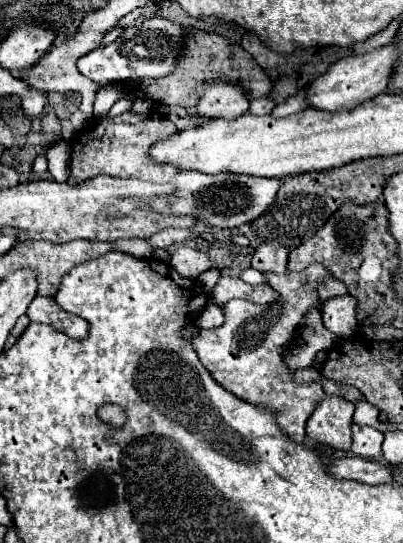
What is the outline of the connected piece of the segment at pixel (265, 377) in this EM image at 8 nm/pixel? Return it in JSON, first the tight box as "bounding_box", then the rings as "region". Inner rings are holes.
{"bounding_box":[192,265,330,443],"region":[[[310,265],[306,271],[302,273],[294,273],[294,271],[286,271],[282,275],[278,273],[266,273],[266,281],[270,283],[270,287],[274,287],[282,299],[272,303],[272,305],[254,305],[242,299],[232,299],[230,303],[224,305],[224,325],[214,329],[214,331],[200,331],[196,337],[192,337],[192,347],[196,351],[196,355],[200,357],[202,365],[210,371],[210,375],[214,377],[214,381],[218,381],[226,391],[230,391],[232,395],[236,395],[238,399],[242,397],[242,401],[254,403],[254,405],[262,405],[270,411],[274,411],[276,415],[276,423],[282,429],[282,433],[286,433],[292,441],[302,443],[306,437],[306,421],[312,415],[312,411],[316,409],[316,405],[324,399],[324,389],[320,383],[304,383],[304,385],[296,385],[292,381],[294,371],[290,367],[286,367],[282,355],[284,351],[292,345],[298,329],[300,329],[300,321],[304,319],[304,315],[308,313],[310,305],[318,303],[318,293],[316,293],[316,285],[322,281],[322,277],[330,275],[324,267]]]}

